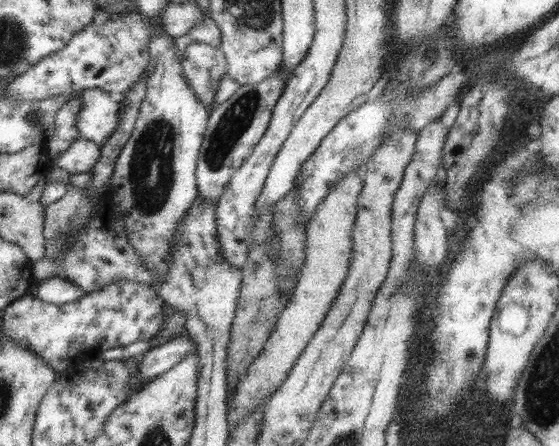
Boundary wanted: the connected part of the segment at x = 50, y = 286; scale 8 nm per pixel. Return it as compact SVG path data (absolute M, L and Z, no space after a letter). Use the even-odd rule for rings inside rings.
M54 277L48 280L32 281L32 288L36 288L36 298L50 305L59 305L76 302L82 296L86 296L86 292L80 289L70 280ZM38 282L34 287L33 284Z

